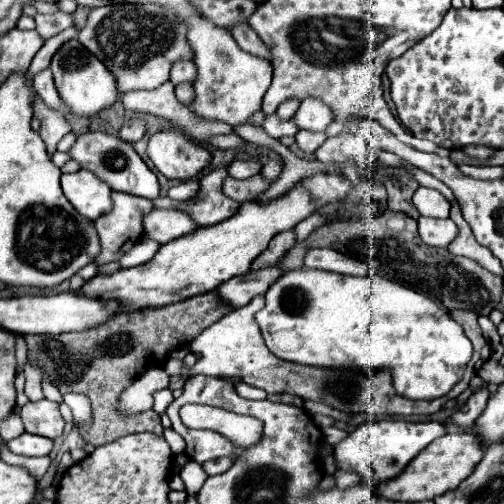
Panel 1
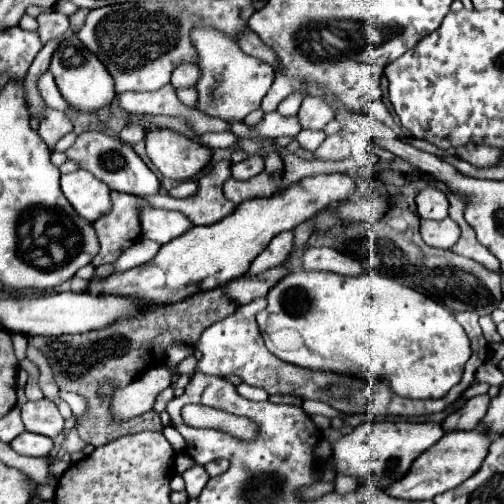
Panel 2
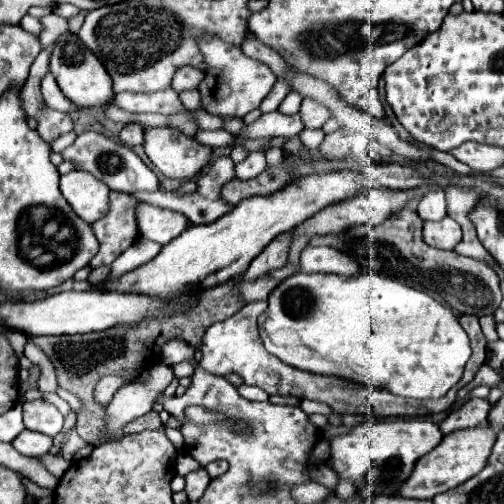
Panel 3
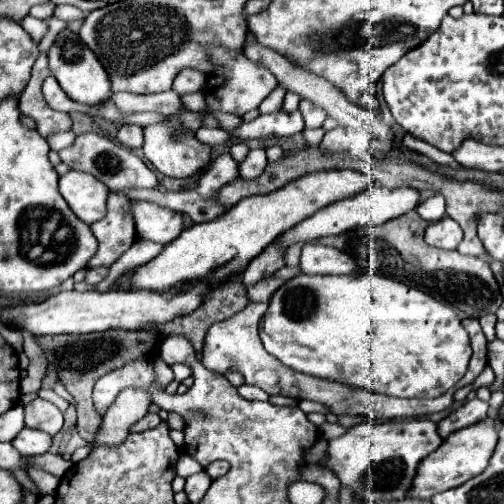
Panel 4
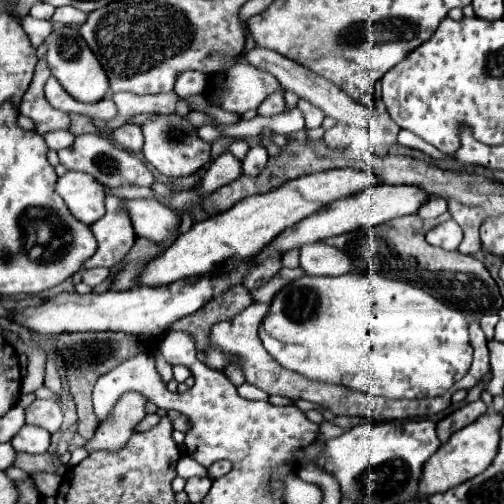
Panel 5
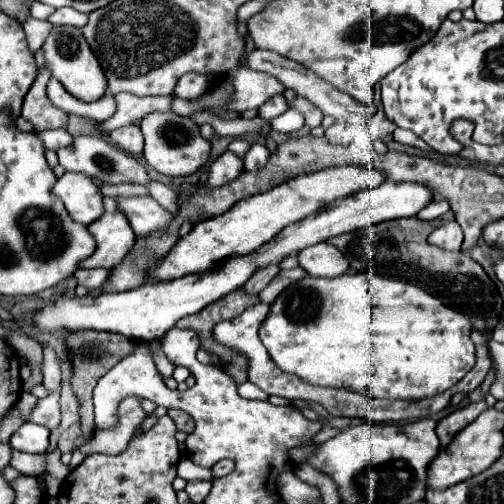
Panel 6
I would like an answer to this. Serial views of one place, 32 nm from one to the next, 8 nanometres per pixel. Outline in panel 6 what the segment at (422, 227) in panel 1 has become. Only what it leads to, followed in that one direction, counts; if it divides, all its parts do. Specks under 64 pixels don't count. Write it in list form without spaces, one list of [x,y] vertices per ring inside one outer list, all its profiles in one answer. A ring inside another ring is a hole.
[[[448,220],[444,224],[440,224],[438,228],[434,228],[428,236],[428,242],[442,248],[442,250],[450,250],[450,252],[458,252],[460,244],[462,244],[462,232],[460,226],[456,224],[456,220]]]

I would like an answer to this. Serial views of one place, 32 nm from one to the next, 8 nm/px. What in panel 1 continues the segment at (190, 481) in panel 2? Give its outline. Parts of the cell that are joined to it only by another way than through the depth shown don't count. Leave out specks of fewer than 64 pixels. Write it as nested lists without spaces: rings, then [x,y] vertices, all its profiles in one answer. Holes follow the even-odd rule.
[[[188,460],[182,468],[180,468],[180,478],[186,484],[186,492],[188,494],[196,494],[200,490],[200,484],[204,484],[204,480],[208,478],[208,474],[202,470],[202,466],[194,460]]]

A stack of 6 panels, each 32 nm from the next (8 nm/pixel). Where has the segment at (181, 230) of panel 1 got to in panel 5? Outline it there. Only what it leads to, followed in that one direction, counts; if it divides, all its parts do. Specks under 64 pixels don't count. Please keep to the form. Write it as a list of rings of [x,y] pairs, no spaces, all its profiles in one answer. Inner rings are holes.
[[[126,200],[136,236],[152,242],[166,242],[178,236],[180,216],[156,200]]]

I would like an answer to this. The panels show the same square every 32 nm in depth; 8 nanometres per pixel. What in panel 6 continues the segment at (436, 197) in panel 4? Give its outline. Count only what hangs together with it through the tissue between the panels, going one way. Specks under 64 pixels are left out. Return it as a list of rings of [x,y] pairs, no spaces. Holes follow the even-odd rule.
[[[432,200],[426,208],[422,208],[418,212],[418,218],[422,220],[434,220],[434,218],[440,218],[442,214],[448,212],[448,202],[446,200]]]

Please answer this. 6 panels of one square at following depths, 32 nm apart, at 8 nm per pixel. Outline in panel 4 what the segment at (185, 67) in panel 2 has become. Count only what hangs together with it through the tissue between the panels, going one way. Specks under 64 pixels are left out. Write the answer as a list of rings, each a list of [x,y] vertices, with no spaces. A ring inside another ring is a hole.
[[[184,68],[182,72],[176,74],[174,78],[174,90],[178,94],[188,94],[188,92],[198,92],[204,84],[204,78],[206,74],[200,72],[200,70],[194,70],[194,68]]]

